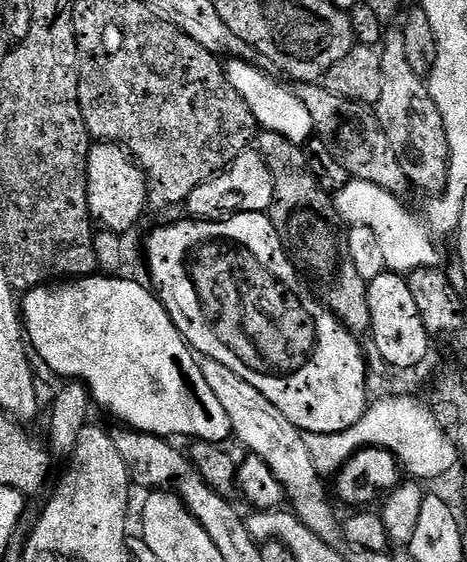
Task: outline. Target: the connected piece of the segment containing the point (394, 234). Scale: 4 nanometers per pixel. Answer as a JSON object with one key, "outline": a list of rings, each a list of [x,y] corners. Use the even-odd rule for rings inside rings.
{"outline":[[[350,180],[336,191],[337,212],[342,223],[371,228],[385,245],[385,261],[393,272],[412,272],[428,266],[440,267],[441,250],[433,243],[429,230],[417,218],[400,218],[397,215],[398,195],[371,184]]]}

